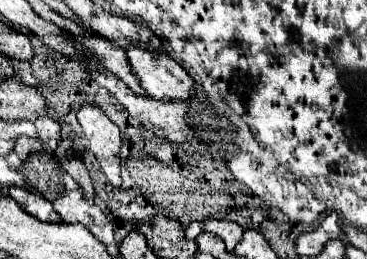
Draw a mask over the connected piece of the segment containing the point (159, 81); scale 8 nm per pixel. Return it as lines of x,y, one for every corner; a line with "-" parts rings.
140,45
126,47
126,53
130,69
152,97
168,101
188,99
194,93
194,81
174,59
168,57
168,53
150,51

